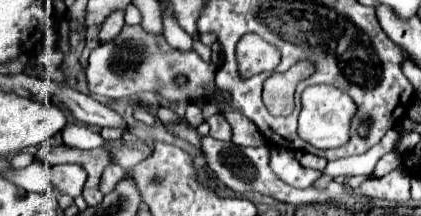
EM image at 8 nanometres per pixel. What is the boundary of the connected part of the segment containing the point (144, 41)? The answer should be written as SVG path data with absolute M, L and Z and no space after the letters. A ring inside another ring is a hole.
M124 24L122 32L116 36L114 44L110 46L98 46L92 50L90 60L88 60L88 84L90 84L90 94L98 96L108 96L108 98L128 98L136 96L144 90L154 90L162 94L168 100L186 100L194 102L196 98L204 96L214 88L214 64L204 62L198 52L182 52L172 46L162 36L154 36L142 26L130 26ZM182 74L188 78L188 84L182 88L174 86L174 78Z

